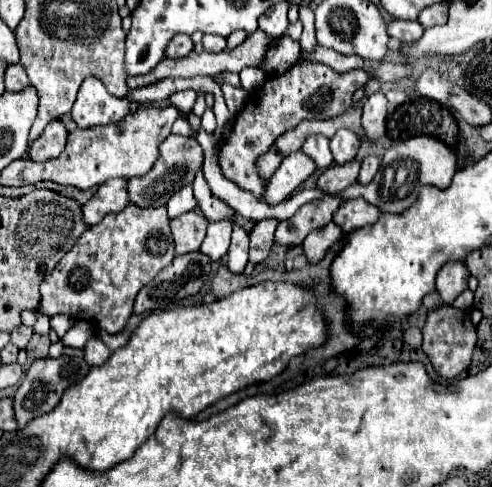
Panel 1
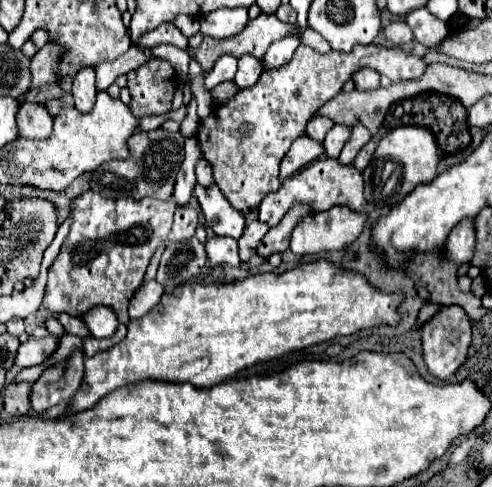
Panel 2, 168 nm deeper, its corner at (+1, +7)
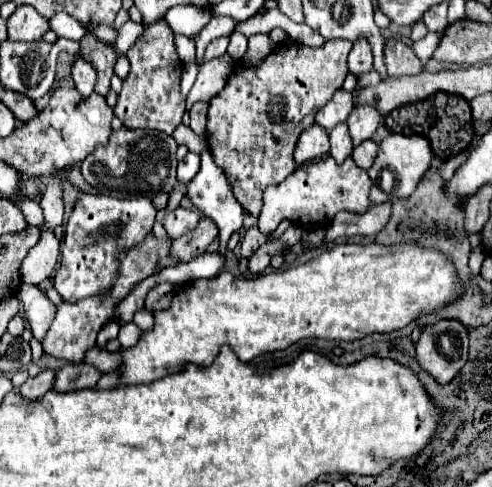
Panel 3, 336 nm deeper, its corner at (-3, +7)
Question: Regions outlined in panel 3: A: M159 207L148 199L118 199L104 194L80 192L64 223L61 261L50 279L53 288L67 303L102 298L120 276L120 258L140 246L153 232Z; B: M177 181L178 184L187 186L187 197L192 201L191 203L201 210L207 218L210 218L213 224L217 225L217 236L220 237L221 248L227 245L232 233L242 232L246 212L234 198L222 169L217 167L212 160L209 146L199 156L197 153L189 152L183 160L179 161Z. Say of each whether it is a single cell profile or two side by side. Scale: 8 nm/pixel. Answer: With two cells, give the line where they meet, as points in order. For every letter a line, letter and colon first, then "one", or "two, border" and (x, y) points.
A: one
B: two, border (199, 155), (199, 168), (187, 185)

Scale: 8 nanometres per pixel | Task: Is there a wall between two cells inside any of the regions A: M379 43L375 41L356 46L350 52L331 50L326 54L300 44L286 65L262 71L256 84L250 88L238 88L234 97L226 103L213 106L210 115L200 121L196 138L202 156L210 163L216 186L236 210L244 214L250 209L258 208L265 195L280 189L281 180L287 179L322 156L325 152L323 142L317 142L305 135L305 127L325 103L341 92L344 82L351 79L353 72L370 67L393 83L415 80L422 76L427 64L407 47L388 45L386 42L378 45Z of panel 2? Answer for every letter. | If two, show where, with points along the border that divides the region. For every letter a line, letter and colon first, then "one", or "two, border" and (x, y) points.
A: two, border (304, 135), (298, 137), (283, 155), (278, 169), (280, 180)

